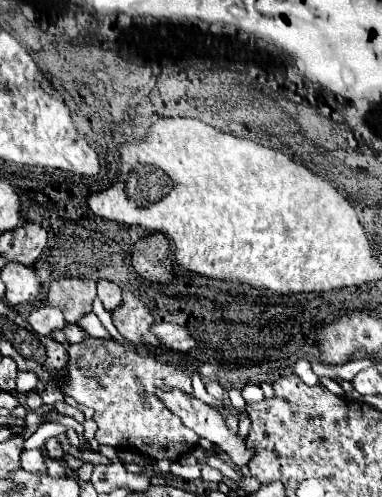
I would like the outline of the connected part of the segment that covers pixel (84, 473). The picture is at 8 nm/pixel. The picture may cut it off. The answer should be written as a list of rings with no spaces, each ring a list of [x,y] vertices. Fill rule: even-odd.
[[[57,459],[57,461],[64,467],[66,476],[68,478],[72,478],[74,480],[82,480],[82,481],[90,480],[94,468],[93,463],[90,462],[85,463],[76,472],[74,472],[68,467],[67,463],[64,460]]]

